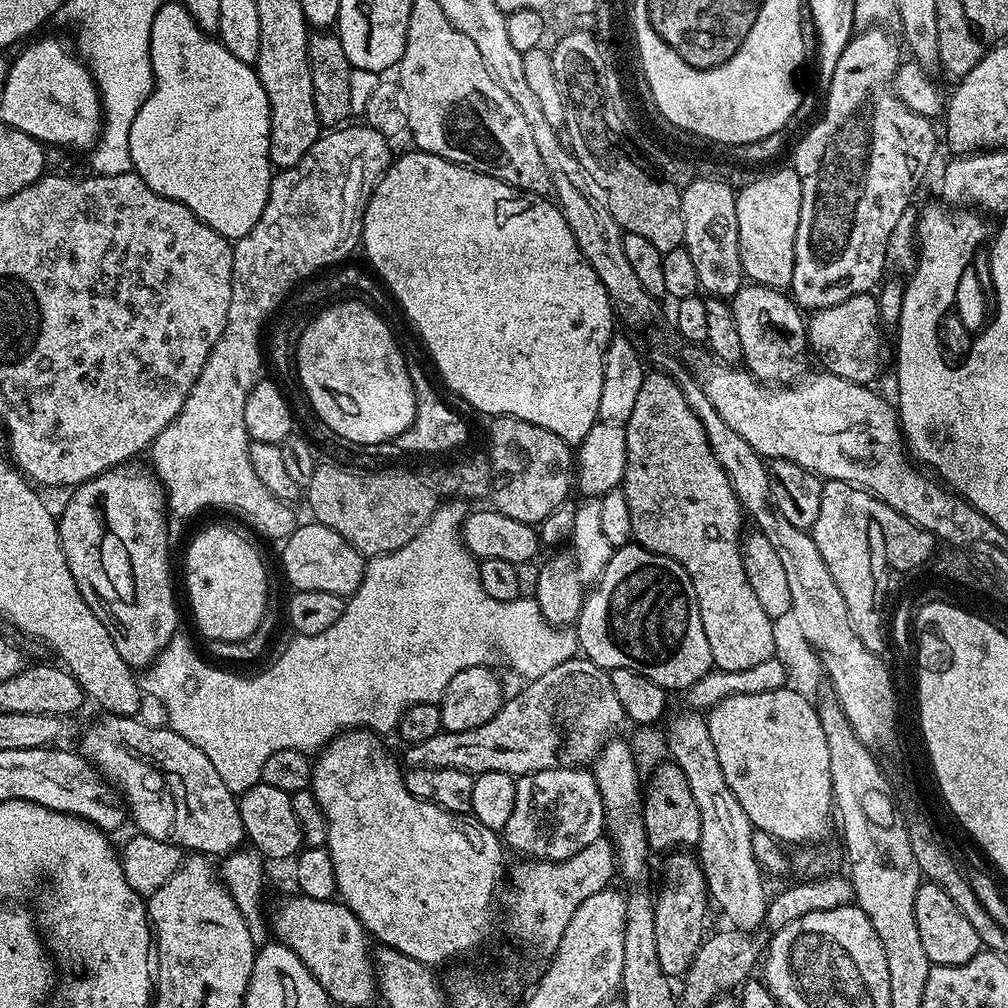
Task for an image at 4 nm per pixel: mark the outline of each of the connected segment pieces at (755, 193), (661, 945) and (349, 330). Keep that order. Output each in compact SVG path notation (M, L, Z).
M795 167L780 168L752 180L736 194L738 210L738 250L745 277L767 288L787 289L794 274L794 242L798 238L798 218L802 214L802 182Z
M676 850L663 857L664 885L654 896L654 943L658 949L658 966L662 966L670 978L683 977L706 937L704 915L708 912L708 904L710 908L708 887L699 859L688 855L692 854Z
M341 298L321 307L303 325L300 372L304 372L304 384L308 384L308 392L312 392L312 402L317 400L320 416L333 423L337 431L352 434L356 440L394 440L415 422L414 376L408 373L404 352L384 319L381 313L368 308L362 301Z

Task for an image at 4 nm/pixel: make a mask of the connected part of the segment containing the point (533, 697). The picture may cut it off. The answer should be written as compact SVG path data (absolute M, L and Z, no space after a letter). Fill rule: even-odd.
M573 658L562 662L562 666L554 666L554 670L542 674L542 678L534 678L523 685L517 696L509 695L504 705L490 718L490 722L482 722L482 726L474 726L474 730L458 730L457 732L441 731L434 738L426 738L426 742L409 744L403 750L402 760L408 768L453 768L463 772L471 772L473 777L484 772L510 774L514 778L533 776L535 772L551 768L578 768L588 766L595 761L606 737L626 717L622 710L622 702L614 695L612 678L607 668L600 668L587 658Z

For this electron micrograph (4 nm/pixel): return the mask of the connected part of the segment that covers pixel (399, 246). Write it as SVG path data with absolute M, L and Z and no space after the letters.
M411 151L405 156L397 155L393 159L368 200L360 239L362 252L368 255L368 260L372 263L371 271L379 277L383 287L394 297L395 303L396 300L400 303L401 310L416 327L421 342L428 347L445 386L454 395L461 396L470 407L485 412L485 417L522 418L534 426L542 426L558 434L558 438L562 438L569 446L579 446L586 434L590 434L590 426L598 422L598 398L602 398L604 355L614 335L614 309L611 298L606 294L606 286L602 286L590 262L586 262L566 218L560 212L559 203L553 202L548 196L524 192L521 188L511 188L498 178L455 164L446 158L438 158L429 152Z

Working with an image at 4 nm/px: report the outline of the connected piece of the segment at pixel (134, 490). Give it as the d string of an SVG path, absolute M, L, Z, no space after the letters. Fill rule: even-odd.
M132 462L121 464L118 468L112 468L108 472L98 474L92 480L87 480L85 484L77 484L75 488L71 489L69 496L72 497L69 498L64 513L59 513L58 523L62 550L66 554L66 566L70 566L70 574L74 574L74 582L78 586L86 606L90 606L90 610L94 610L98 622L102 622L102 626L106 626L106 630L110 630L110 638L114 638L114 646L118 646L118 654L122 654L124 661L133 670L144 670L151 665L156 655L170 643L173 636L177 635L178 628L176 628L176 596L172 593L172 576L168 573L168 524L164 521L164 516L166 517L164 489L161 488L155 475L149 474L147 471L145 471L146 473L139 472L134 465L135 463Z

